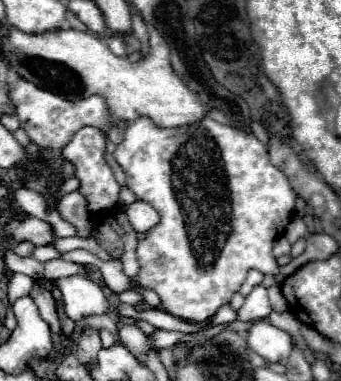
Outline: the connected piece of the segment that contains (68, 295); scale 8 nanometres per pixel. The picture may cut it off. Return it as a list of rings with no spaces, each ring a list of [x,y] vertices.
[[[76,275],[76,277],[64,277],[54,281],[62,291],[62,301],[68,317],[74,321],[80,321],[90,315],[102,315],[108,313],[110,305],[104,295],[104,291],[88,277]]]

